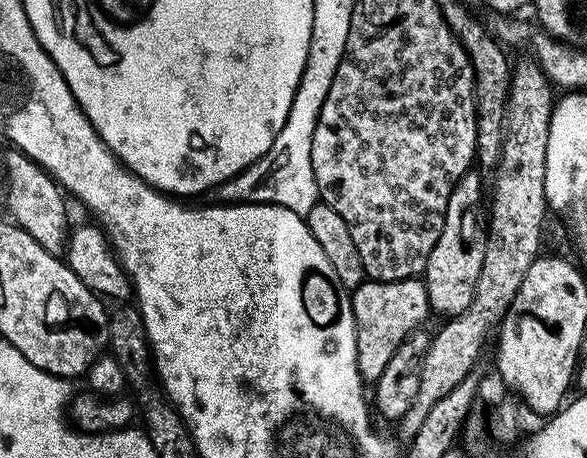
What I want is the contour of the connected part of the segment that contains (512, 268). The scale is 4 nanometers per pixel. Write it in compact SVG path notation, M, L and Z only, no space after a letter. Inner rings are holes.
M536 59L516 61L513 64L513 77L509 87L509 113L505 119L505 141L499 158L499 166L492 173L493 193L487 196L487 235L485 237L485 249L483 250L483 270L479 270L479 282L475 282L475 298L471 298L471 306L458 316L450 316L444 321L441 329L432 335L429 349L421 363L421 378L419 382L419 394L415 394L415 402L411 402L411 410L403 414L399 422L402 441L408 442L419 434L423 427L427 414L439 402L463 382L463 378L474 373L473 367L485 348L485 343L490 343L495 329L505 319L507 310L519 294L519 286L523 286L523 278L527 270L537 261L541 248L541 235L545 232L545 216L547 217L547 205L545 202L545 171L547 170L547 134L551 130L551 114L555 103L554 85L550 84L545 76L545 71L537 63Z

